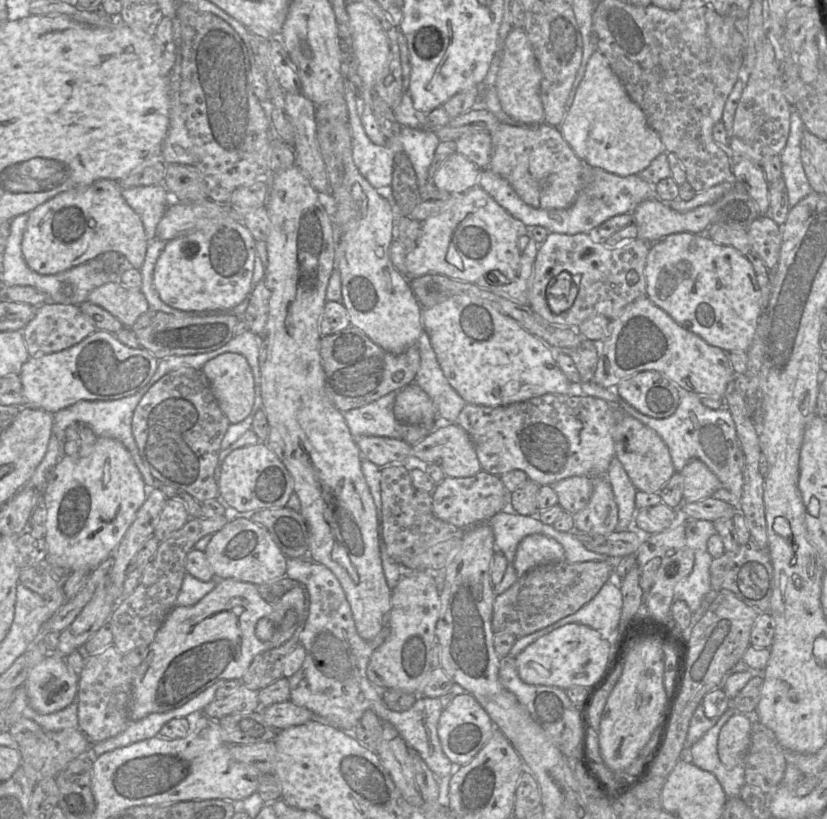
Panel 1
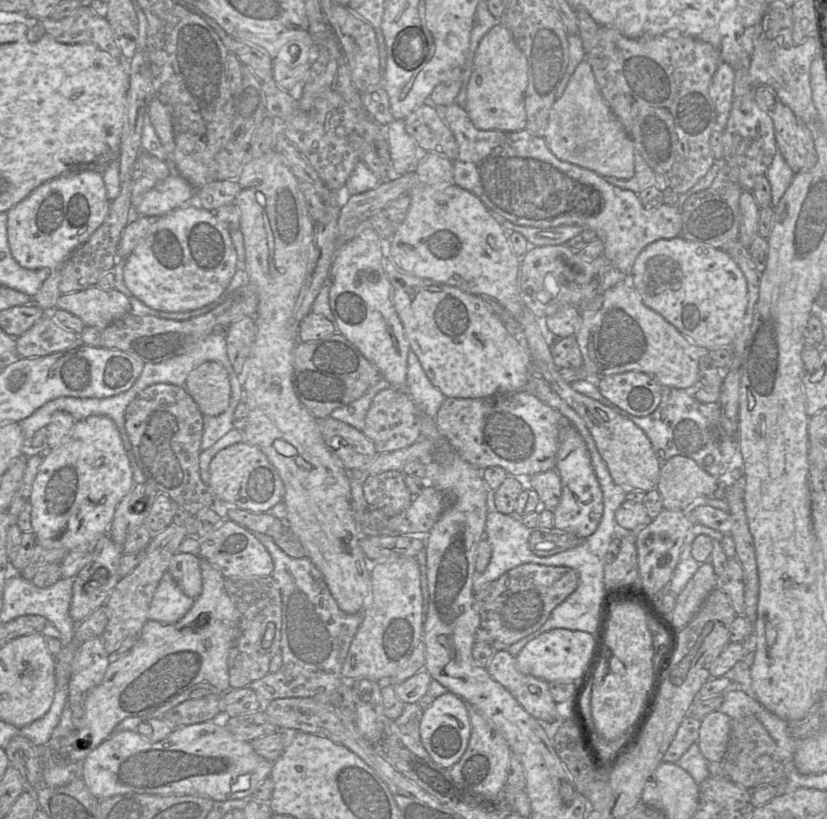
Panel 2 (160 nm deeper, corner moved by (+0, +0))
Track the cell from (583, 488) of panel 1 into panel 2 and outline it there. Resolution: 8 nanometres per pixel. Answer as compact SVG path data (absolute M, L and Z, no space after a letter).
M556 470L537 473L529 478L525 476L514 477L523 484L524 488L532 488L536 491L541 502L541 507L553 511L559 504L562 485Z

